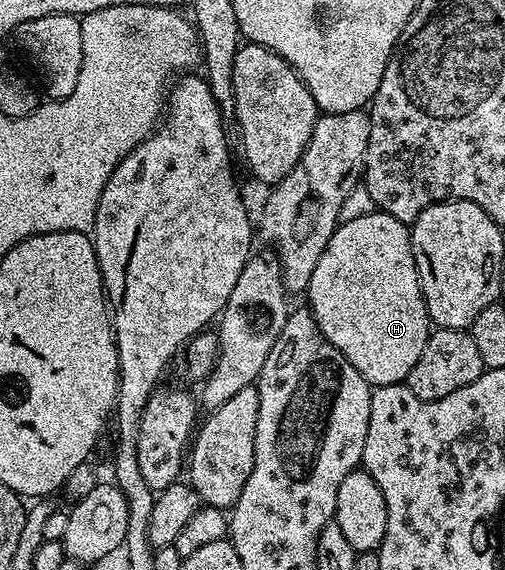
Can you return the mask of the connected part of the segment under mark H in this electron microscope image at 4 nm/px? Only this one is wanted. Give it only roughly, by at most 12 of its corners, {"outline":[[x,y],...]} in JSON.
{"outline":[[408,222],[335,230],[305,290],[368,385],[406,382],[427,304]]}

